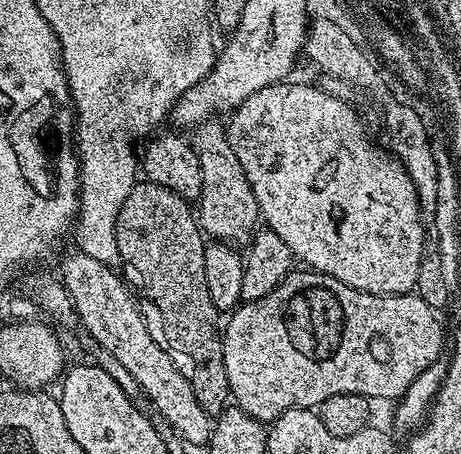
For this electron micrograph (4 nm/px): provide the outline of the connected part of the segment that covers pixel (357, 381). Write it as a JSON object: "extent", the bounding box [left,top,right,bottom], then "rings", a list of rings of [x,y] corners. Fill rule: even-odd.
{"extent":[222,270,444,421],"rings":[[[292,270],[291,274],[283,278],[281,285],[277,285],[277,289],[273,289],[273,293],[269,293],[264,299],[259,299],[256,303],[243,303],[236,307],[234,311],[230,312],[228,319],[231,320],[228,323],[226,320],[225,326],[222,328],[223,360],[225,361],[225,373],[229,377],[231,386],[231,398],[241,410],[260,421],[274,421],[277,417],[281,417],[281,413],[294,407],[318,408],[320,403],[324,403],[325,400],[337,393],[357,393],[372,401],[378,401],[378,399],[398,401],[413,384],[413,381],[416,381],[417,377],[429,368],[429,365],[437,361],[439,355],[444,354],[443,323],[439,317],[441,317],[440,312],[432,305],[427,305],[417,293],[374,295],[365,293],[361,289],[353,289],[349,285],[345,285],[345,281],[337,281],[332,275],[323,275],[320,271]]]}

